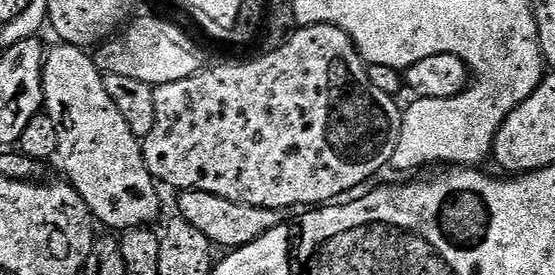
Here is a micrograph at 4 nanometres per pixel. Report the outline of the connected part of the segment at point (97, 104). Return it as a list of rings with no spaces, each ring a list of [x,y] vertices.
[[[65,44],[47,51],[43,109],[58,124],[56,158],[64,165],[63,177],[80,193],[93,219],[113,226],[116,232],[152,224],[160,214],[158,183],[144,163],[141,139],[130,132],[122,112],[114,108],[91,53]]]

